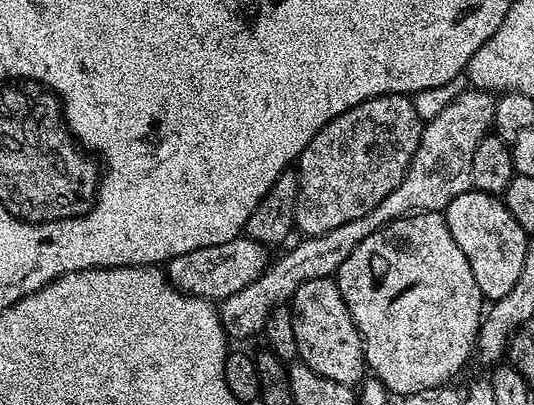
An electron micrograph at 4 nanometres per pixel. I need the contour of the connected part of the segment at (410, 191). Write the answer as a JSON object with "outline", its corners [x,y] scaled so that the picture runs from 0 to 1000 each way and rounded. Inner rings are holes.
{"outline":[[[876,222],[865,237],[856,237],[811,299],[798,304],[788,319],[788,348],[781,363],[777,390],[770,400],[766,425],[755,440],[755,449],[747,449],[747,459],[740,469],[732,469],[732,479],[725,479],[725,489],[717,489],[717,499],[710,499],[710,509],[702,509],[702,519],[695,519],[680,538],[665,538],[665,548],[650,548],[642,558],[635,558],[627,568],[620,568],[610,583],[581,583],[566,590],[566,602],[556,602],[543,617],[536,632],[522,642],[513,640],[504,659],[489,674],[487,686],[478,696],[470,696],[470,706],[463,706],[455,719],[444,721],[412,753],[412,780],[451,780],[451,760],[466,760],[466,770],[474,770],[474,760],[513,760],[521,751],[532,751],[547,743],[549,728],[560,716],[560,706],[567,706],[567,696],[588,691],[590,686],[605,686],[614,691],[629,684],[631,669],[642,657],[642,647],[650,647],[650,637],[657,627],[657,617],[665,617],[665,607],[672,607],[672,598],[680,598],[680,588],[687,588],[697,573],[706,573],[723,553],[730,553],[734,543],[749,543],[760,528],[777,523],[826,523],[852,489],[860,489],[860,479],[880,472],[888,462],[884,402],[856,405],[856,395],[884,390],[893,383],[893,363],[899,360],[903,346],[918,333],[923,294],[931,286],[931,257],[921,247],[918,230],[908,222]]]}

